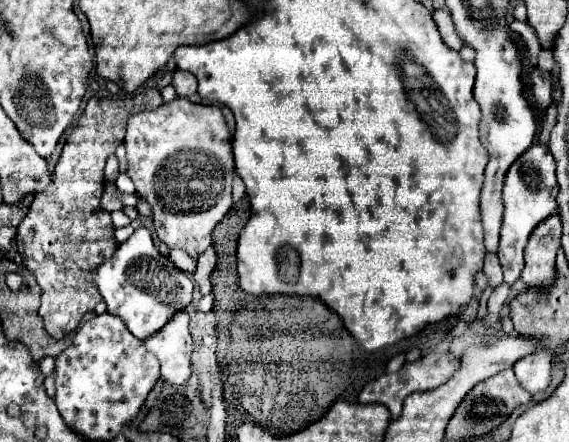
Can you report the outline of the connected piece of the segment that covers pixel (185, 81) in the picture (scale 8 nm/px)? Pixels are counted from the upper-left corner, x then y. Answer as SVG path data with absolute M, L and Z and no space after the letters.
M176 69L174 77L172 77L172 87L176 89L178 97L188 97L188 95L196 93L196 77L188 71Z

